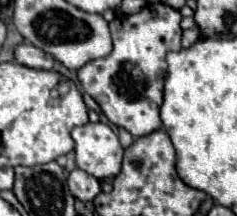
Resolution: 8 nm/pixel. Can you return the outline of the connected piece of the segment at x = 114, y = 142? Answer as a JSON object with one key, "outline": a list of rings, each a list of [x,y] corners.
{"outline":[[[88,123],[72,129],[76,143],[76,167],[96,179],[112,179],[120,173],[124,149],[118,135],[104,123]]]}

